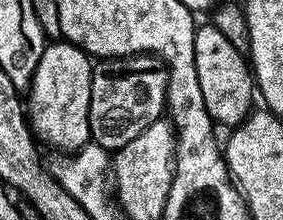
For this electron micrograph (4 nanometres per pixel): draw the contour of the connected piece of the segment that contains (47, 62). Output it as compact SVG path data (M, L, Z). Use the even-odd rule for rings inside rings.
M65 39L49 42L37 63L26 95L31 132L43 143L68 153L82 149L90 141L88 109L91 106L93 60L78 45Z

